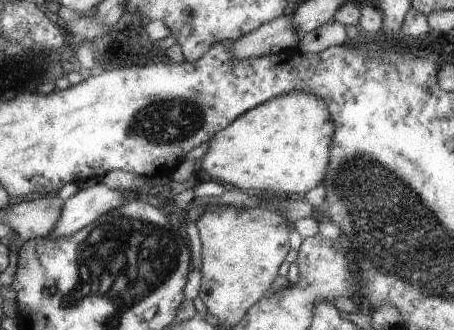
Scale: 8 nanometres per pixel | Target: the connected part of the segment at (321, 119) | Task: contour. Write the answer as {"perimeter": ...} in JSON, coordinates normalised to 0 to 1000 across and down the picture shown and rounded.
{"perimeter":[[[665,276],[612,288],[608,300],[551,330],[498,391],[465,415],[456,461],[445,476],[443,512],[471,552],[496,567],[524,567],[535,582],[568,597],[626,591],[663,600],[718,548],[736,397],[740,385],[731,373],[731,342],[718,306],[700,288]]]}

